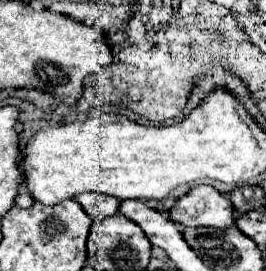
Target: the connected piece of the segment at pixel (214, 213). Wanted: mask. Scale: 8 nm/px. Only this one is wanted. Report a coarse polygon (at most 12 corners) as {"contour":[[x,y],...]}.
{"contour":[[195,186],[169,208],[183,226],[235,224],[229,198]]}

